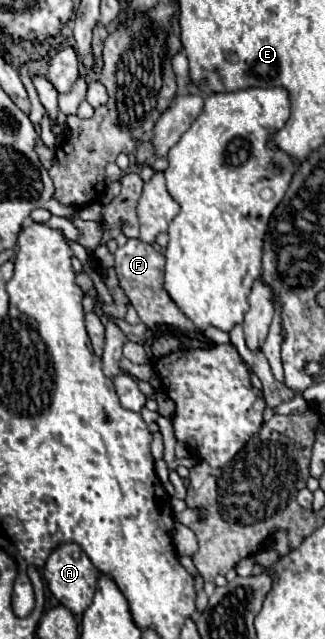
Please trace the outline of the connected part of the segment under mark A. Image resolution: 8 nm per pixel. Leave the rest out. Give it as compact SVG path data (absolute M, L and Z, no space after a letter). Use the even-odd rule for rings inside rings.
M69 542L69 544L59 546L49 556L49 560L45 564L45 570L43 570L43 578L45 578L47 586L49 586L49 590L53 592L53 596L59 600L59 604L65 606L67 610L71 610L75 616L79 616L79 614L83 614L83 610L87 610L87 606L93 600L99 572L91 564L91 560L87 558L87 554L77 544Z

